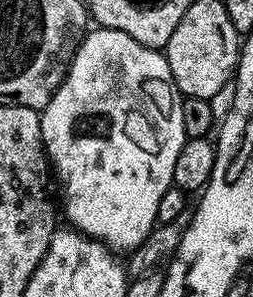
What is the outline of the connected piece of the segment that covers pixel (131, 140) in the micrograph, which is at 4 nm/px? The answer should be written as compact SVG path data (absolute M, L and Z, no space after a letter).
M99 26L97 29L87 30L82 38L82 44L74 59L70 62L70 68L66 74L66 80L59 85L52 101L40 112L42 116L42 143L46 147L46 158L49 166L58 174L62 182L62 195L66 198L66 219L71 228L88 236L90 239L98 239L107 247L118 253L129 253L142 244L144 237L148 237L158 223L158 210L160 209L160 197L168 193L168 189L174 186L172 169L176 167L176 156L186 144L184 133L184 109L182 108L183 96L174 84L172 69L168 69L168 61L161 50L153 47L145 47L136 42L128 33L120 33L111 27Z

